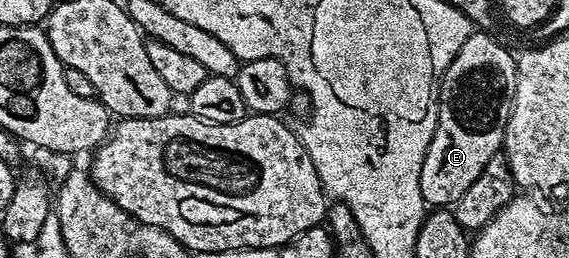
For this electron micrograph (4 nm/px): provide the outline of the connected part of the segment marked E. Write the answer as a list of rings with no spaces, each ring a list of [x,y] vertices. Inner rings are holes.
[[[473,32],[466,44],[462,44],[462,48],[458,48],[458,56],[454,56],[454,60],[446,68],[444,77],[440,79],[440,111],[438,112],[438,124],[434,136],[430,140],[430,148],[426,148],[426,160],[422,160],[422,176],[420,183],[422,184],[422,196],[425,203],[432,208],[448,208],[460,199],[462,192],[466,192],[466,188],[470,188],[470,184],[474,184],[474,180],[478,180],[478,176],[482,176],[482,168],[486,168],[490,156],[501,153],[504,144],[504,133],[506,132],[506,120],[510,120],[510,112],[514,105],[514,92],[516,91],[516,60],[517,55],[511,54],[502,43],[496,38],[491,38],[488,32]]]

